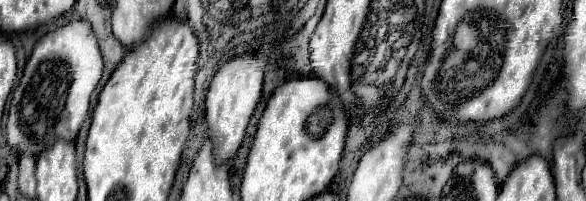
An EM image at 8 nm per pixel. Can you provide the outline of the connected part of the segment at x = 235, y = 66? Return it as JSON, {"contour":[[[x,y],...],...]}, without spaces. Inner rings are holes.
{"contour":[[[252,55],[230,59],[214,75],[206,95],[206,123],[208,123],[208,139],[214,145],[216,163],[228,163],[240,149],[248,121],[262,95],[262,77],[264,77],[264,61]]]}

